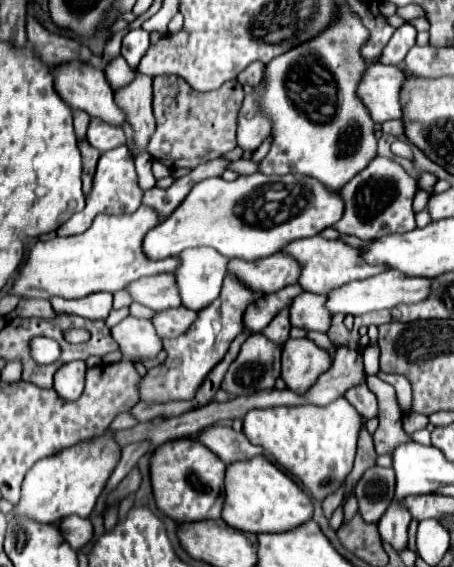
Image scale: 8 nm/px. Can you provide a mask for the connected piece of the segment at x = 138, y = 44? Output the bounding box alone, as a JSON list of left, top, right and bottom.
[122,26,150,68]

